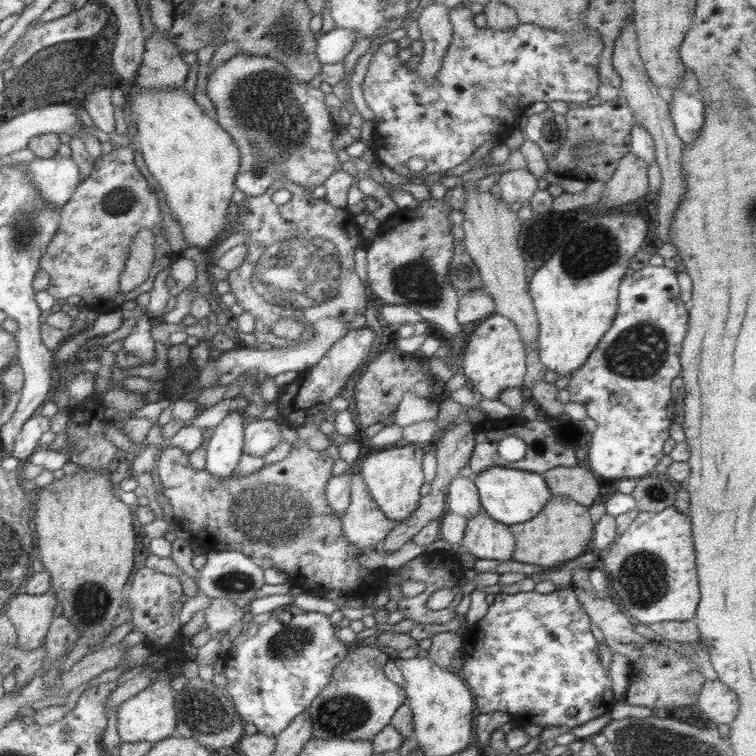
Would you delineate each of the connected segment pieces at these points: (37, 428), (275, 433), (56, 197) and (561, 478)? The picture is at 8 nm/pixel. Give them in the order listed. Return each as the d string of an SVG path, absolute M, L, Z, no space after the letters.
M37 413L29 418L16 436L11 456L21 460L24 465L39 447L40 437L50 431L50 418Z
M256 418L245 423L244 452L250 456L264 457L283 441L280 425L274 419Z
M60 154L26 162L27 173L49 205L64 206L81 181L79 166L72 157Z
M587 465L555 467L543 476L552 495L568 496L589 508L599 497L598 476L594 475Z

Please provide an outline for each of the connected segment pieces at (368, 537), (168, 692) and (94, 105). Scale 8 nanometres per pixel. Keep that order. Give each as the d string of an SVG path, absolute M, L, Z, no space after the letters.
M354 472L351 478L351 502L341 518L342 530L348 540L362 552L369 552L379 546L400 522L388 520L378 504L372 500L364 478Z
M168 670L160 672L159 677L152 681L138 694L125 700L118 708L117 731L124 742L158 742L176 735L177 721L175 709L175 691L170 683L173 681Z
M100 86L98 93L88 94L85 98L84 109L91 116L95 128L110 135L115 133L116 121L112 99L118 95L108 86Z

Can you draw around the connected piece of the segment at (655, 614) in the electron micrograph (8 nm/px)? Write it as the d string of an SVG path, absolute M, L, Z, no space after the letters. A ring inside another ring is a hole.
M668 506L662 512L639 512L631 525L624 531L610 552L600 558L599 566L607 574L609 589L620 604L620 608L636 623L695 618L701 601L701 590L695 563L695 544L692 542L693 528L688 515L678 512L674 506Z

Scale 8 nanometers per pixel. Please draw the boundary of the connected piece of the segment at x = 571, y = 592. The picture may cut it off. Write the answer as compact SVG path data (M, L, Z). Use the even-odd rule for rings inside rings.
M573 585L551 594L535 591L495 594L484 618L466 626L460 648L463 656L460 675L475 696L476 713L508 712L523 725L538 725L544 729L557 726L573 729L608 713L614 706L615 692L608 671L600 663L599 644L590 631L590 623ZM570 708L577 708L576 715L568 715Z

